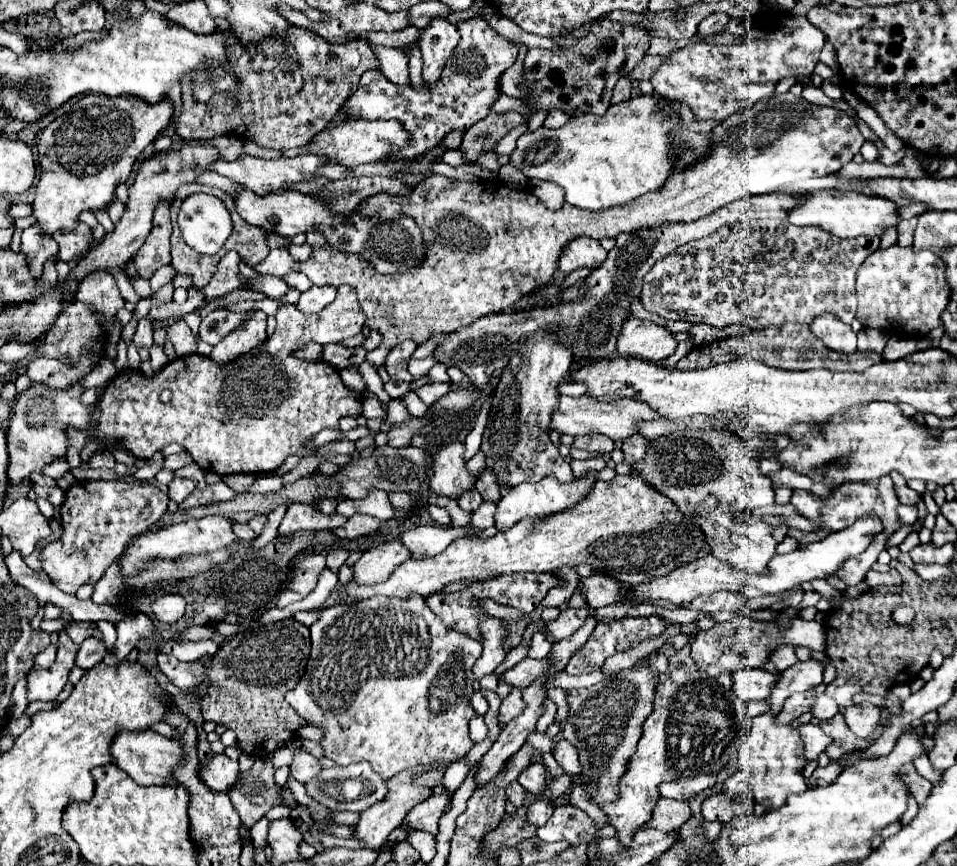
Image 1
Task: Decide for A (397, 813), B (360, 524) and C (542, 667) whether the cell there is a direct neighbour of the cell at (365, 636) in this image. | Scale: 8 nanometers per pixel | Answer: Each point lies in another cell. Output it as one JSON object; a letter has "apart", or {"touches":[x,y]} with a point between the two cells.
{"A":{"touches":[416,765]},"B":"apart","C":"apart"}

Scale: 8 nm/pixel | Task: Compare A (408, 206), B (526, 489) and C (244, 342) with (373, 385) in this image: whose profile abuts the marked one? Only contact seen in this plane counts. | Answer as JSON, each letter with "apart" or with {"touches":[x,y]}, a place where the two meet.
{"A":{"touches":[372,363]},"B":"apart","C":"apart"}

